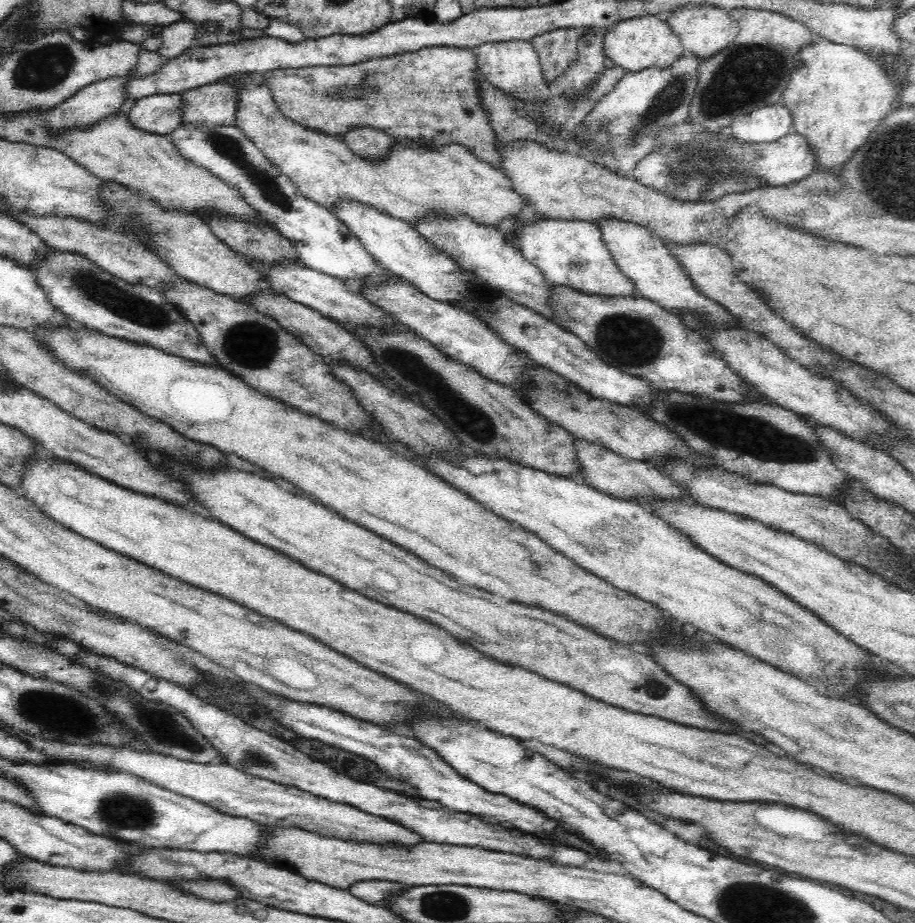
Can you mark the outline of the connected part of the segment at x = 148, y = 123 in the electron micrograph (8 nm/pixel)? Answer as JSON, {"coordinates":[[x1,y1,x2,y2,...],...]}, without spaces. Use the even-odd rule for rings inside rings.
{"coordinates":[[183,93,152,94,136,99,128,119,132,126,152,134,168,135,182,126]]}

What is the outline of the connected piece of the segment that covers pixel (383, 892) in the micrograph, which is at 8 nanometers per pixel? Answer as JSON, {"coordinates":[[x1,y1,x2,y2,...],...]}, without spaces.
{"coordinates":[[380,879,355,882,346,890,354,897,371,905,380,905,403,894,410,886,403,882,382,881]]}

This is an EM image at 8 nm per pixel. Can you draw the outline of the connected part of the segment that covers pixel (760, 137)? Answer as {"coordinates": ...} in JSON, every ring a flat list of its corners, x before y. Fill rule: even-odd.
{"coordinates":[[783,100,752,110,737,118,728,130,742,143,753,145,776,142,793,132,794,119]]}

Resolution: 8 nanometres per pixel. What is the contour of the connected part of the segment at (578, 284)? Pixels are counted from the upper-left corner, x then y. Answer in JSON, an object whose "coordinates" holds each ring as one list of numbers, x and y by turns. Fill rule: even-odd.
{"coordinates":[[510,216,511,228,506,232,510,235,512,245,519,248,521,256,540,270,544,275,544,281,549,285,559,284,560,286,570,286,574,290,579,290,586,294,603,294,604,296,635,296,637,290,631,279,629,279,613,261,602,242,600,229,594,223,580,219,558,219,540,217,534,221,524,222,520,217]]}

